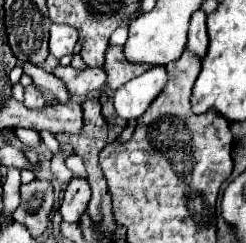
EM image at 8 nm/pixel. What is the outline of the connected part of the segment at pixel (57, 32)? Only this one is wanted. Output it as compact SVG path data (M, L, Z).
M51 25L51 37L49 37L49 53L55 59L61 59L65 55L73 53L73 47L77 43L79 35L69 25Z

